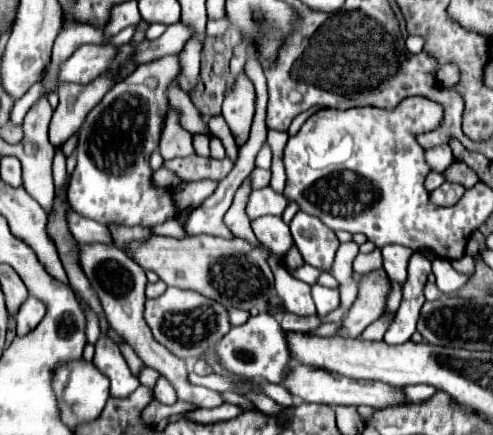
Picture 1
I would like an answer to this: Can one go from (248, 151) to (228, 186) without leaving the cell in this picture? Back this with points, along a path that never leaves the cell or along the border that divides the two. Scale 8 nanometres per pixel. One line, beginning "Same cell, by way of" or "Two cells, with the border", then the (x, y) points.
Same cell, by way of (239, 169)

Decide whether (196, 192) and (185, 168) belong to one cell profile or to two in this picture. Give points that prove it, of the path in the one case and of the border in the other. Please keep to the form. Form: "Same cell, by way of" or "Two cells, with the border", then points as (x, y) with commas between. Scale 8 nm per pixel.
Two cells, with the border (184, 182), (191, 183), (203, 180), (212, 180), (213, 182), (219, 182)

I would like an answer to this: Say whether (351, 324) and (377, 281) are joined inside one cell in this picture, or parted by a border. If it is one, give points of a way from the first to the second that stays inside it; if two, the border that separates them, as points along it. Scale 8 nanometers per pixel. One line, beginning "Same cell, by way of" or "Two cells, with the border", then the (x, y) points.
Same cell, by way of (369, 304)

